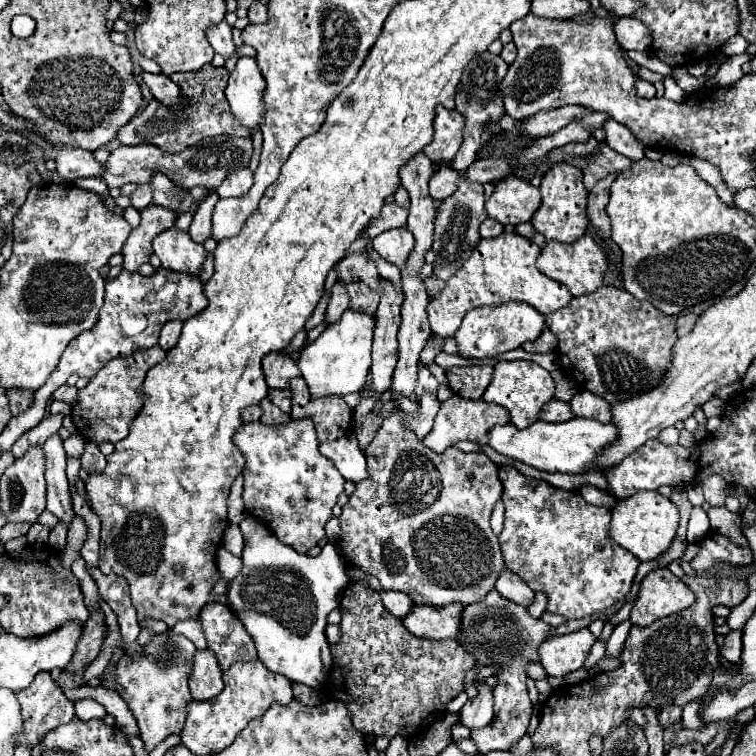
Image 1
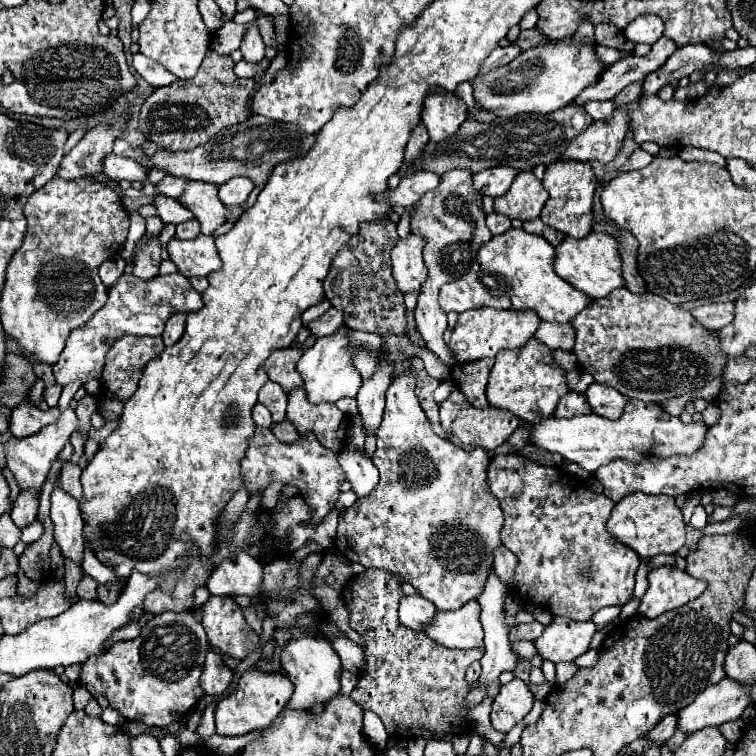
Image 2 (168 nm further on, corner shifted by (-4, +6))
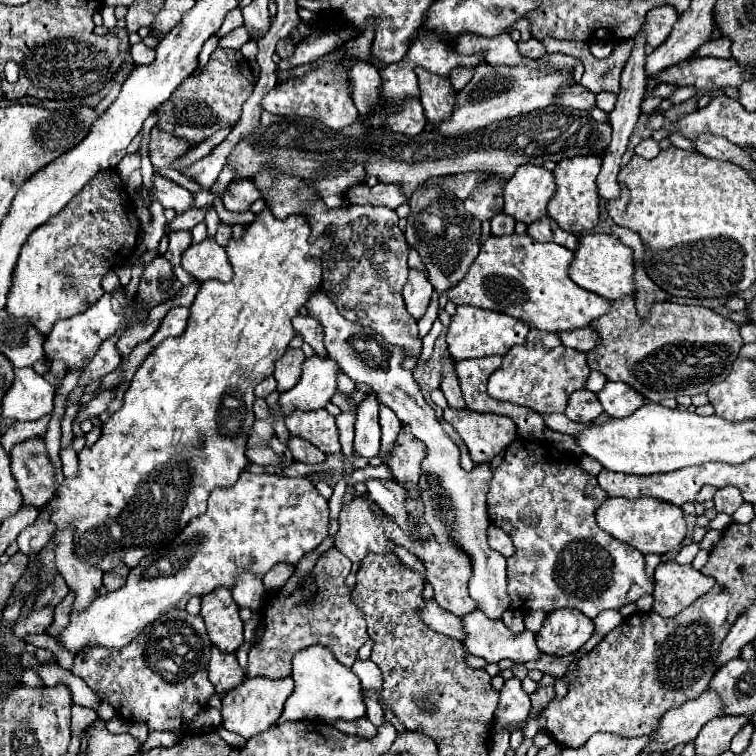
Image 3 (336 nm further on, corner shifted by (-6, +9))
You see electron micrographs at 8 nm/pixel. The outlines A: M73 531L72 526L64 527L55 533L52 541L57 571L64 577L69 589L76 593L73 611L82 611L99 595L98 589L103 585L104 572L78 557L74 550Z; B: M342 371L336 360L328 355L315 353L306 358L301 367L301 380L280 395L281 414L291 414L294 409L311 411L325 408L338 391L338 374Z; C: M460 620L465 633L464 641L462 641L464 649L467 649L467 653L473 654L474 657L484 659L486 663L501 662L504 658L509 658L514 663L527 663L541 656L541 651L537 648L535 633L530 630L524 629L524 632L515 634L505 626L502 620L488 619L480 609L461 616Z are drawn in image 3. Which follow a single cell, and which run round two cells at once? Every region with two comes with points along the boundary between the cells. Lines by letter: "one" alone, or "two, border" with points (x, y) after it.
A: one
B: one
C: one

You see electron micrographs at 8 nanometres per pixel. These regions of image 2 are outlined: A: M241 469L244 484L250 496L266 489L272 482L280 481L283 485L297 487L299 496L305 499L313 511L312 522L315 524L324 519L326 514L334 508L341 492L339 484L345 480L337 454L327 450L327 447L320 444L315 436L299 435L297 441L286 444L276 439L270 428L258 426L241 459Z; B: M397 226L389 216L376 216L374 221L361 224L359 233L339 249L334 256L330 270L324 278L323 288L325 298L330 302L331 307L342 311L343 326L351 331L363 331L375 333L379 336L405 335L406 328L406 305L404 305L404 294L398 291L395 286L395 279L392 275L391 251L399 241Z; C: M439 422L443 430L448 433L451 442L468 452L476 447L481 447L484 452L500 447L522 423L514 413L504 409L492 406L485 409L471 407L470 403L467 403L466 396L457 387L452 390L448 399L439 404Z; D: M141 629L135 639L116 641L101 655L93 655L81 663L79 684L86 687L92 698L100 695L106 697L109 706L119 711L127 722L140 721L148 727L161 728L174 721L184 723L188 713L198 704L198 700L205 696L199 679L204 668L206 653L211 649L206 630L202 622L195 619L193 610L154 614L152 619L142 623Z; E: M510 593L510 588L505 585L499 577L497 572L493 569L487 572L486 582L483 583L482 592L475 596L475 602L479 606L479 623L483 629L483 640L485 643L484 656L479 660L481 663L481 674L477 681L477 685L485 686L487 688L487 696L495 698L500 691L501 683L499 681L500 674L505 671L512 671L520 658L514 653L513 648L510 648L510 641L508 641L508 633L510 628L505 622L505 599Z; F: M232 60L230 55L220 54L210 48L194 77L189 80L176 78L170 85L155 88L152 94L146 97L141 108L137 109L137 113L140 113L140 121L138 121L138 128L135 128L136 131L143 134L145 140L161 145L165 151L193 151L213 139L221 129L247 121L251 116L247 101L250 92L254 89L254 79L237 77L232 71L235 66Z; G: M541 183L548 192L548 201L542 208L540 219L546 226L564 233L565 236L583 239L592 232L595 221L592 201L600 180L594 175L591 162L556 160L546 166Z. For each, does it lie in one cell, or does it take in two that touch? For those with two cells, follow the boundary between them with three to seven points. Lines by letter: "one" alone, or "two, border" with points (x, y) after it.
A: one
B: one
C: one
D: one
E: one
F: one
G: one

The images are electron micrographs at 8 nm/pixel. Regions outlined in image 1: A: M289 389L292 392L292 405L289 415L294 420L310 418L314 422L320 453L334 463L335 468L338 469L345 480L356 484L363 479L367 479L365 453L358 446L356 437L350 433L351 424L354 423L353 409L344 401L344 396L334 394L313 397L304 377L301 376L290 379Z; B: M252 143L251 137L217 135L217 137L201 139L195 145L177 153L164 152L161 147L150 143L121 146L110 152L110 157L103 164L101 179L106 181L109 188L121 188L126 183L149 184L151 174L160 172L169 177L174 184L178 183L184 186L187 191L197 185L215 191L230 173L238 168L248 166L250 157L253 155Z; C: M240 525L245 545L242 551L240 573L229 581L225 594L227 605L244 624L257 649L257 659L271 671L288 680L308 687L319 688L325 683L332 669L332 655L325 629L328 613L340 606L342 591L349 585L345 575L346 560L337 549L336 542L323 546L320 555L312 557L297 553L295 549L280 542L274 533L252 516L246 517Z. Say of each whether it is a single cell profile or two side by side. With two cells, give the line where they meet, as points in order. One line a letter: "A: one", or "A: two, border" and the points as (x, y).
A: two, border (349, 433), (334, 440), (319, 442)
B: one
C: one

